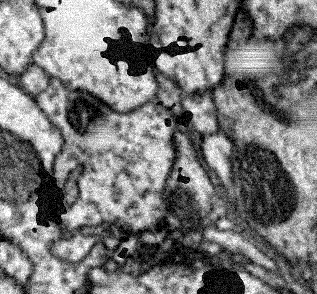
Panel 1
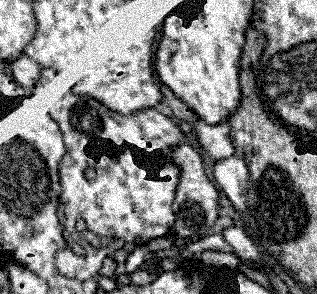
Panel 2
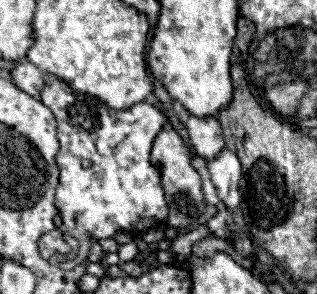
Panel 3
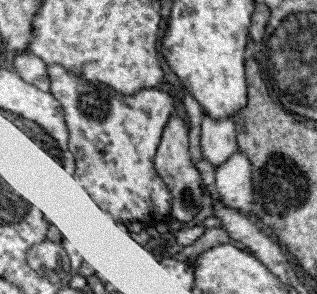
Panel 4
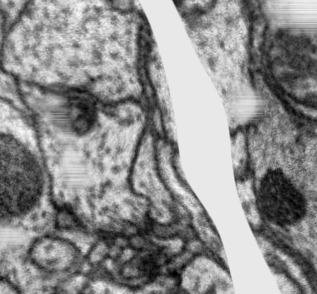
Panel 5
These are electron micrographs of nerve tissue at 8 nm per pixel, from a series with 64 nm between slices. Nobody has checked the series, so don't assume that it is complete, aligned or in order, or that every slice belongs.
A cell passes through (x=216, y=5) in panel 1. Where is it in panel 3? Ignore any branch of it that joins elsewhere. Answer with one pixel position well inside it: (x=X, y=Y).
(x=200, y=14)

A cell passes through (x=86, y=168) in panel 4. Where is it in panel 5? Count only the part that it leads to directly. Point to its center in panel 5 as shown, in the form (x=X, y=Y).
(x=92, y=155)

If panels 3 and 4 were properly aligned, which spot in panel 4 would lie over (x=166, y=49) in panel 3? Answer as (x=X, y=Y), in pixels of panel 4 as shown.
(x=177, y=38)

